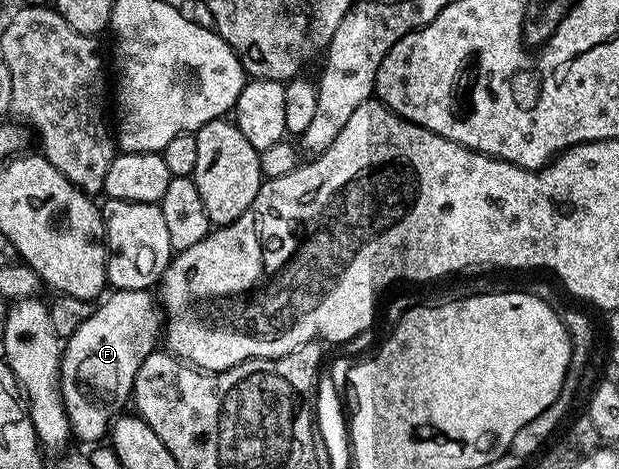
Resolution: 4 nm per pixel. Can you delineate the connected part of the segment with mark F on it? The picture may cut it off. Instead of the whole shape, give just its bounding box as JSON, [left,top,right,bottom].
[60,290,164,440]

